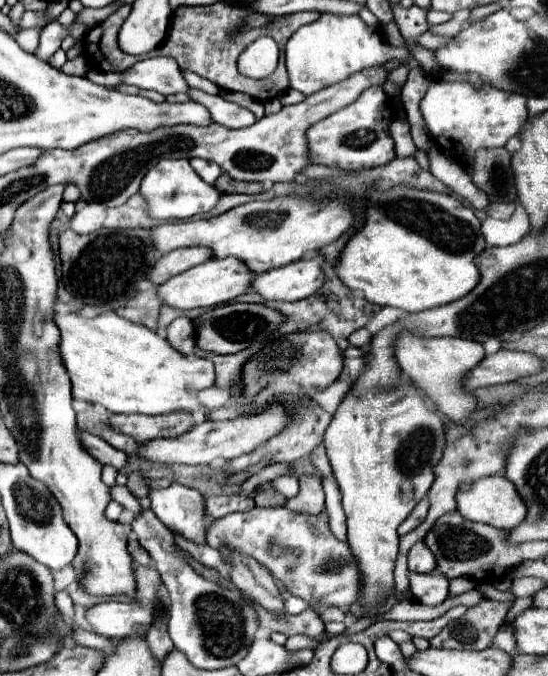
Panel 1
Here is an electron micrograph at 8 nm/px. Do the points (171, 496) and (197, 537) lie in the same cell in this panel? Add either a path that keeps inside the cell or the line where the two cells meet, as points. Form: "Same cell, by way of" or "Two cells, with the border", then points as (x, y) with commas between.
Same cell, by way of (182, 524)

